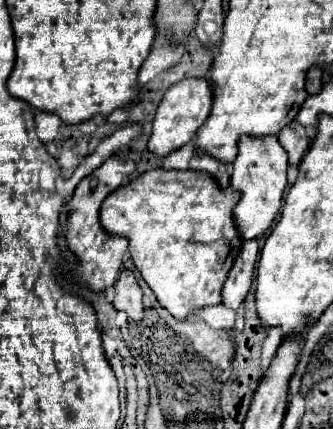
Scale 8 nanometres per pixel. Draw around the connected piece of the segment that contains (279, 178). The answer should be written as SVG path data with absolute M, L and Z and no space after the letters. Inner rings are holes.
M247 135L239 139L239 153L233 163L231 187L241 191L241 199L233 211L233 217L243 239L255 239L271 227L277 211L281 209L281 199L287 187L287 167L287 151L281 147L277 135Z

